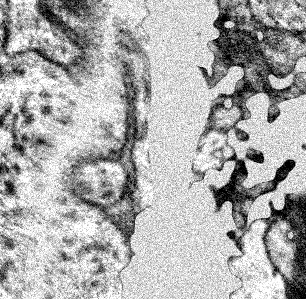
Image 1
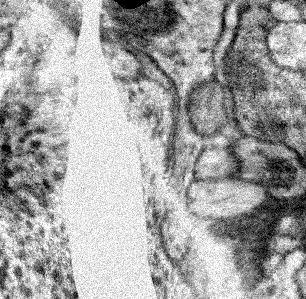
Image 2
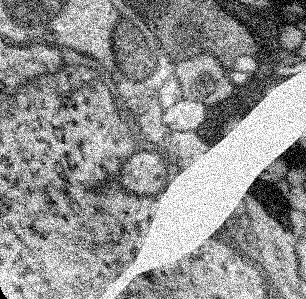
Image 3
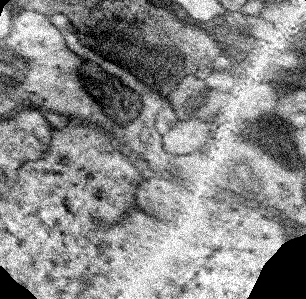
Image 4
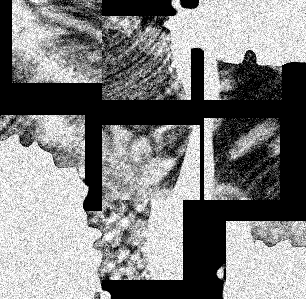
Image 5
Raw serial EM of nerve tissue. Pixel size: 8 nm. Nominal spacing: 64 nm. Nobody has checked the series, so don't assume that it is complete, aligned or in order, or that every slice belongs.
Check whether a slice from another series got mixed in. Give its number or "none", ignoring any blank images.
none

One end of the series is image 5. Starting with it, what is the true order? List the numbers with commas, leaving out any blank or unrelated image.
5, 4, 3, 2, 1

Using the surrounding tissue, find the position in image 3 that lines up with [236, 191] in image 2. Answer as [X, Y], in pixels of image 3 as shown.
[193, 105]

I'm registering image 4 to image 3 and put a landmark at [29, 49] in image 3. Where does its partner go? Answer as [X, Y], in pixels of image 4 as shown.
[11, 117]

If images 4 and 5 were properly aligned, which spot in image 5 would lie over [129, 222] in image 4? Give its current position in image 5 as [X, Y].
[120, 216]

